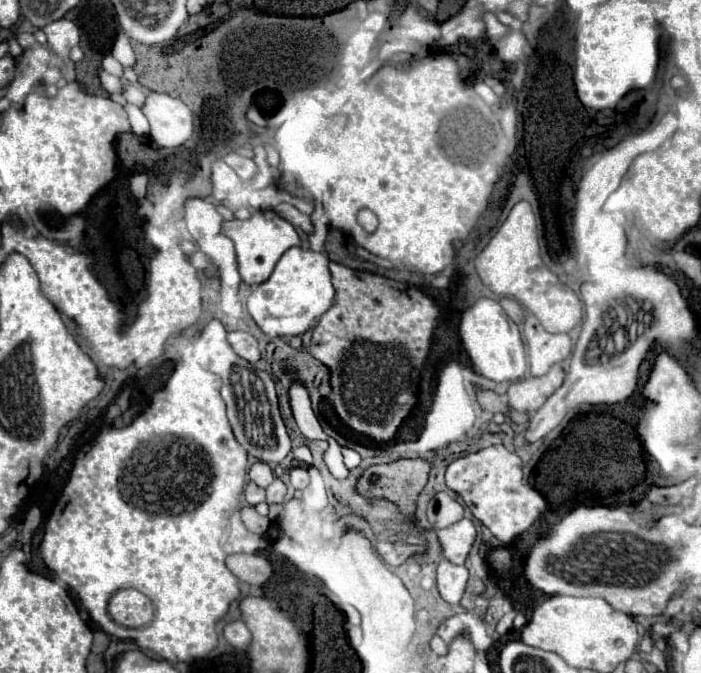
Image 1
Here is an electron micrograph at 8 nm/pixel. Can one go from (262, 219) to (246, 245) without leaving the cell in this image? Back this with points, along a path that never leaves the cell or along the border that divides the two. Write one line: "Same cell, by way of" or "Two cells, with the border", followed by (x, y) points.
Same cell, by way of (255, 233)

